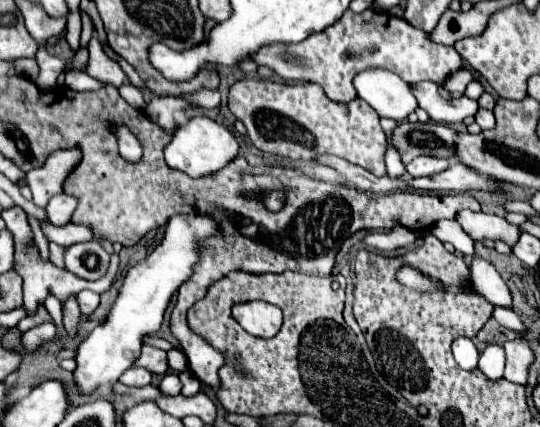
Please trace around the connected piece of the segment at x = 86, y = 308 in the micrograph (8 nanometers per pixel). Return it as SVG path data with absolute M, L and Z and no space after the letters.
M83 290L76 296L81 312L88 316L94 312L100 302L100 296L90 290Z

